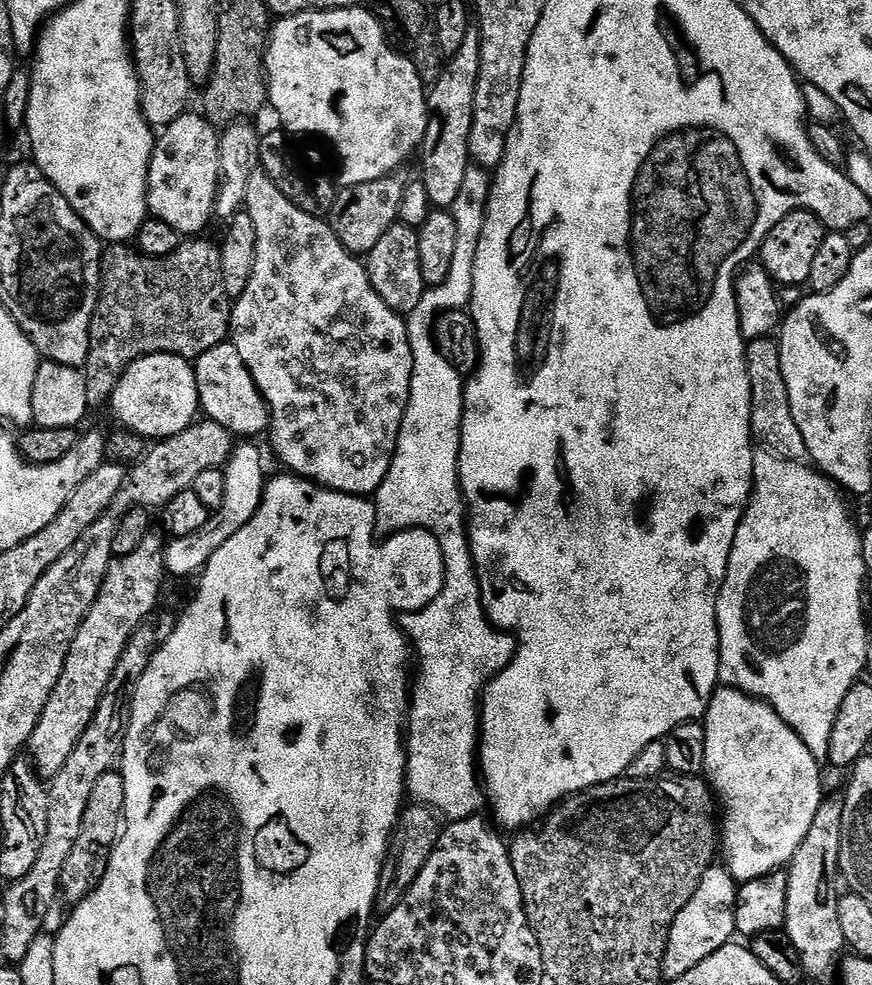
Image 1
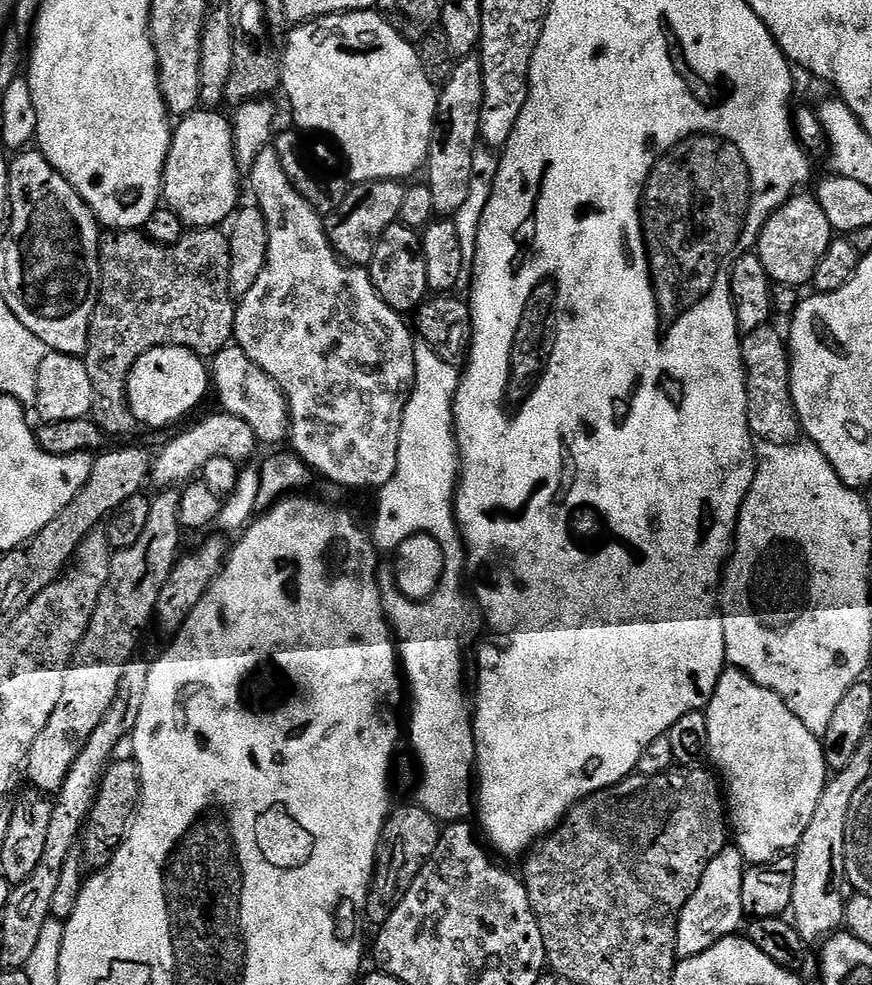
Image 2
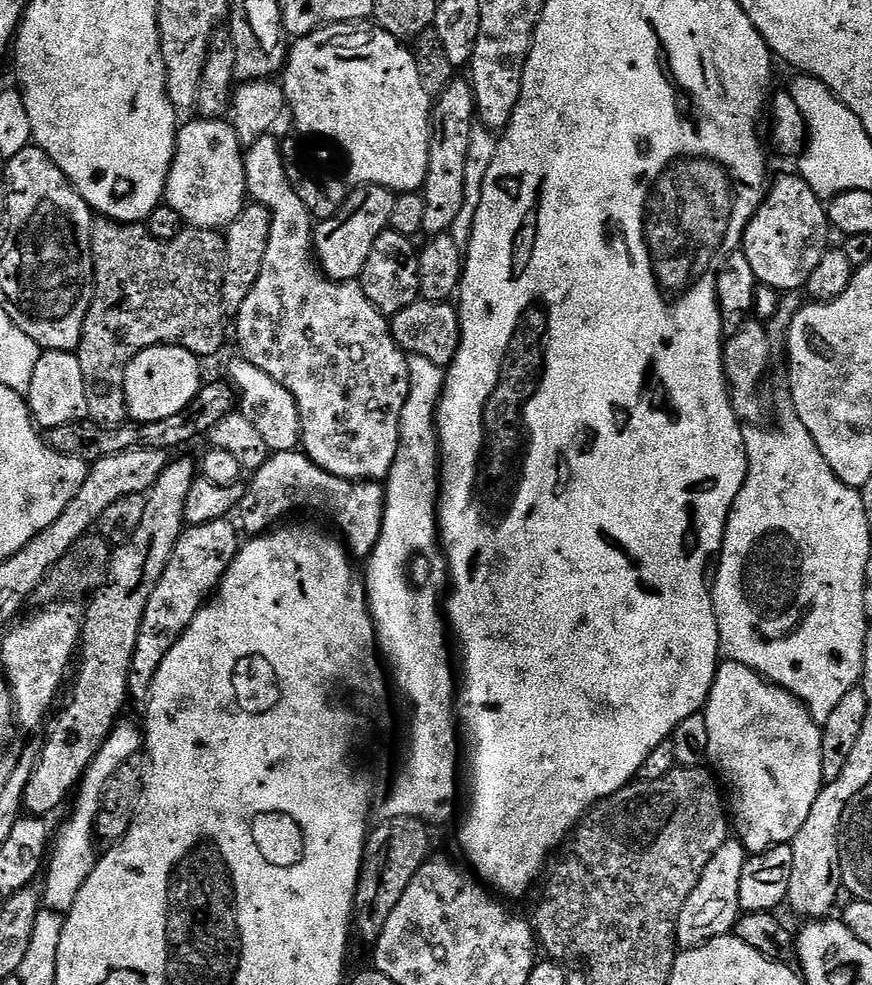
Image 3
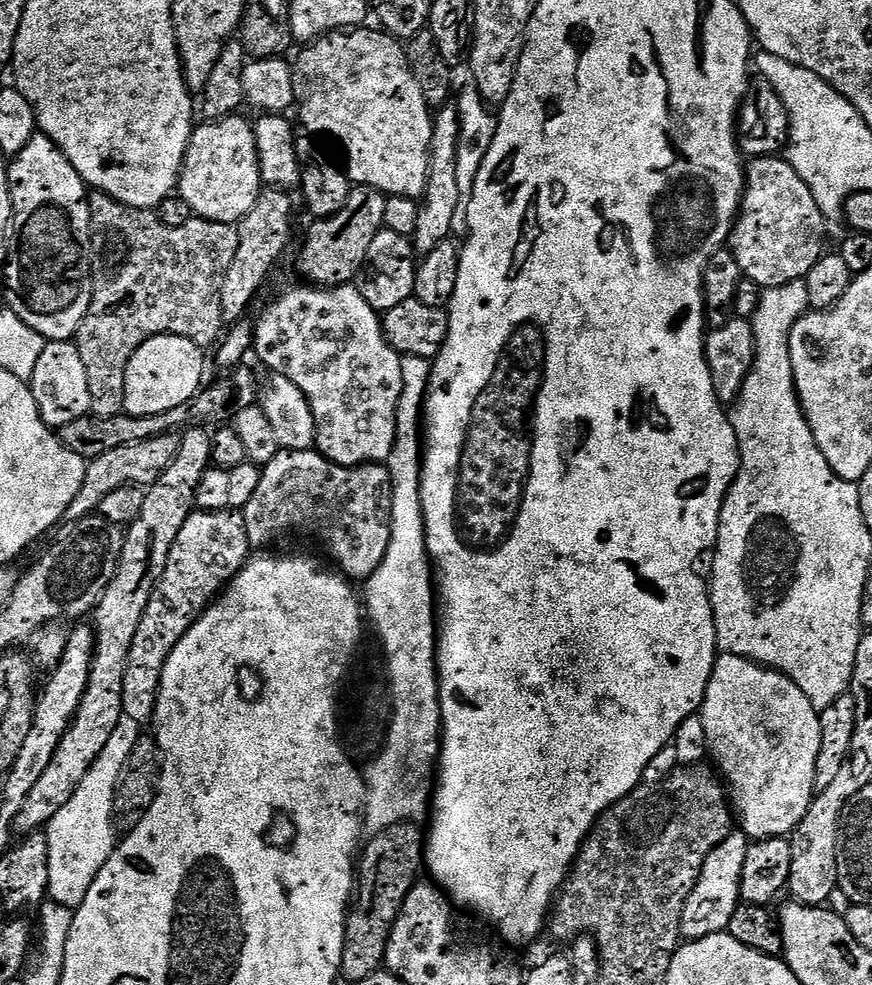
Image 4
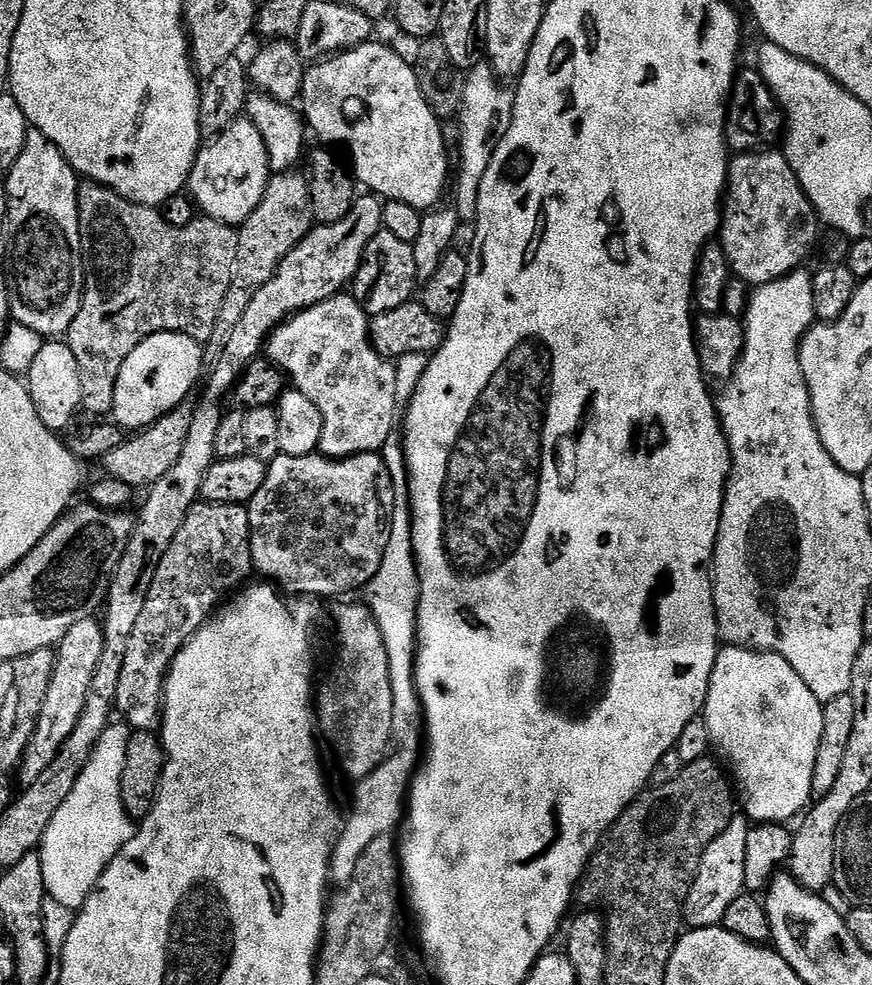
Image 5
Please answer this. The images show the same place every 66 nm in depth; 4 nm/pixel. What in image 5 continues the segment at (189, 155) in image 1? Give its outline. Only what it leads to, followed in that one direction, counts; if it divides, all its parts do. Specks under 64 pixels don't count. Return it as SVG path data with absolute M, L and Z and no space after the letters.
M247 118L235 120L227 130L209 140L212 141L207 141L196 154L187 191L207 219L239 226L258 210L258 202L262 202L262 194L266 194L266 186L274 175L268 147L258 126Z

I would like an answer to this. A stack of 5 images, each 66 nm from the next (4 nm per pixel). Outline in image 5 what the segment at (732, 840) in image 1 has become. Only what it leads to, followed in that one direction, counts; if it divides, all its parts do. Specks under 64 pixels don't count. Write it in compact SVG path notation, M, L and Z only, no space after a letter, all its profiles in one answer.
M724 646L717 651L702 715L710 726L715 747L720 747L728 755L727 763L730 768L732 763L734 776L736 771L735 779L742 793L742 812L749 821L784 824L792 822L788 820L795 821L809 807L813 799L814 766L822 742L823 713L824 704L814 690L802 682L798 670L794 670L794 666L777 652L747 646Z

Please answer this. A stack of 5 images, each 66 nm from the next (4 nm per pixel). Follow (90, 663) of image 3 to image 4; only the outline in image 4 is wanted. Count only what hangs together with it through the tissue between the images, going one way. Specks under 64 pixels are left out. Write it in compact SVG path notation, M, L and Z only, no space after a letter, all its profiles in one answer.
M207 427L188 428L180 436L178 454L174 458L172 465L167 468L161 476L154 481L146 491L146 506L142 506L142 514L138 514L136 521L127 529L124 537L124 549L120 555L120 565L110 582L106 586L106 594L100 596L100 603L94 609L96 624L96 653L92 659L92 669L90 670L90 682L86 694L76 711L76 717L72 719L72 724L66 730L62 742L58 742L58 750L54 750L54 758L50 758L50 766L46 766L46 771L42 773L42 778L38 778L38 783L30 789L30 795L26 798L26 803L22 805L22 810L18 810L18 818L14 825L15 831L20 834L31 834L43 829L74 798L74 790L82 786L82 778L94 766L98 754L106 750L106 742L110 742L110 734L114 734L114 726L118 726L118 718L122 718L124 707L122 706L122 682L126 674L128 665L128 655L134 642L134 634L138 634L138 622L142 622L142 614L150 602L150 598L156 589L156 583L162 578L162 570L166 570L166 558L170 558L170 550L178 538L178 530L186 522L186 518L196 508L196 495L198 494L198 482L202 482L202 474L212 464L212 438L213 433Z

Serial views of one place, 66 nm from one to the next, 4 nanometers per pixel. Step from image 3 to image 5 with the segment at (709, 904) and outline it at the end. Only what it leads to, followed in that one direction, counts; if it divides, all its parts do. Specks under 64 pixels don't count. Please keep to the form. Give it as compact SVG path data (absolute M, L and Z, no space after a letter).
M733 815L730 826L726 826L726 830L722 830L722 834L718 834L718 838L710 842L710 846L706 846L700 860L700 873L692 883L684 909L684 918L689 929L717 927L723 921L730 904L745 891L746 840L749 827L749 821L743 815Z

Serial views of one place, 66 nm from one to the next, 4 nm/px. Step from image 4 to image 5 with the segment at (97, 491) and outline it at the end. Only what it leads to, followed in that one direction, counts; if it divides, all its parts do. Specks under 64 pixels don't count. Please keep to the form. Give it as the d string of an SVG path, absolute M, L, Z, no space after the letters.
M185 402L168 415L157 420L156 423L147 428L129 435L110 454L106 454L102 461L103 470L107 475L121 478L133 478L136 476L137 485L151 486L167 474L178 462L182 455L182 448L186 446L186 438L190 435L190 424L192 422L193 405Z

